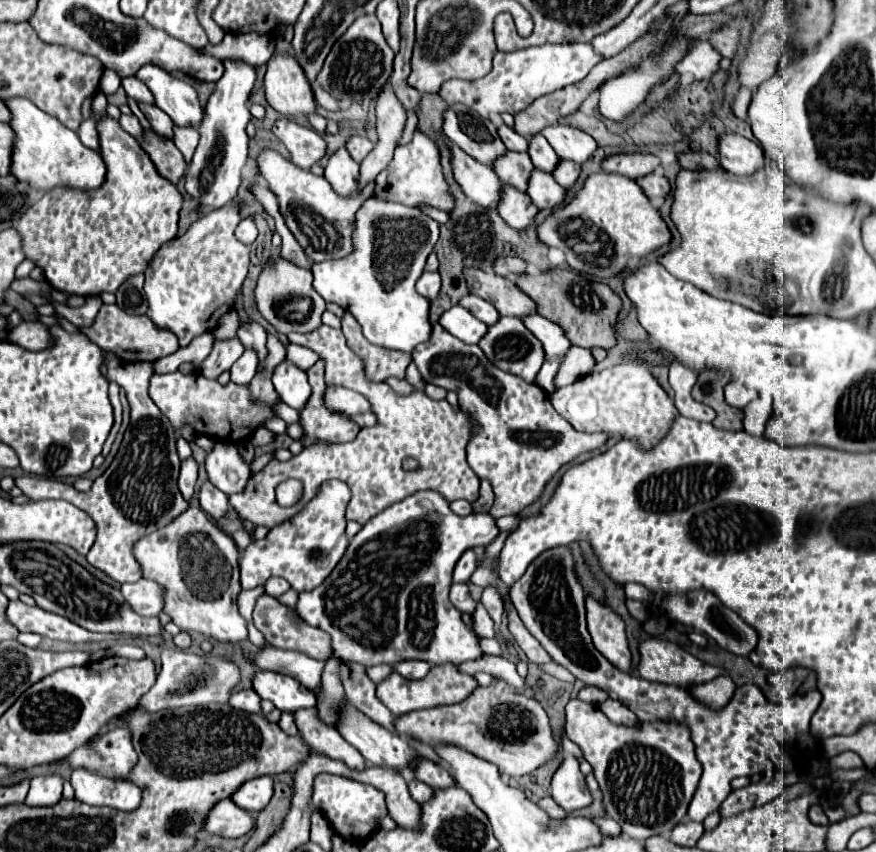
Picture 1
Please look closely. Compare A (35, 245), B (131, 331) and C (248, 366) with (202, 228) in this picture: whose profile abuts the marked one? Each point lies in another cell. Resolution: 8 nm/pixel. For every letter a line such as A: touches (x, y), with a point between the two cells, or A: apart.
A: touches (155, 252)
B: touches (164, 327)
C: apart

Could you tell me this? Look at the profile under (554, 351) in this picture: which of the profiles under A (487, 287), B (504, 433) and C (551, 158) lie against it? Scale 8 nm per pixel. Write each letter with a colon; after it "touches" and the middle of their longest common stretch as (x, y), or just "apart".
A: touches (530, 314)
B: touches (541, 388)
C: apart

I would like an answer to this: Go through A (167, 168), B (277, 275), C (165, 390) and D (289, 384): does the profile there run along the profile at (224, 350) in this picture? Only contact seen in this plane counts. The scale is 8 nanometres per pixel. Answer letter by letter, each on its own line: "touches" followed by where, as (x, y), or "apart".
A: apart
B: apart
C: touches (205, 375)
D: apart

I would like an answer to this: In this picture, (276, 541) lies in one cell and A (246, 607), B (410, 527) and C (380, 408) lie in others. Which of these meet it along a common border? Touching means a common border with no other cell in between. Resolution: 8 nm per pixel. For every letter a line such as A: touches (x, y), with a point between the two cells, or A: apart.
A: touches (253, 588)
B: touches (331, 571)
C: touches (314, 496)

